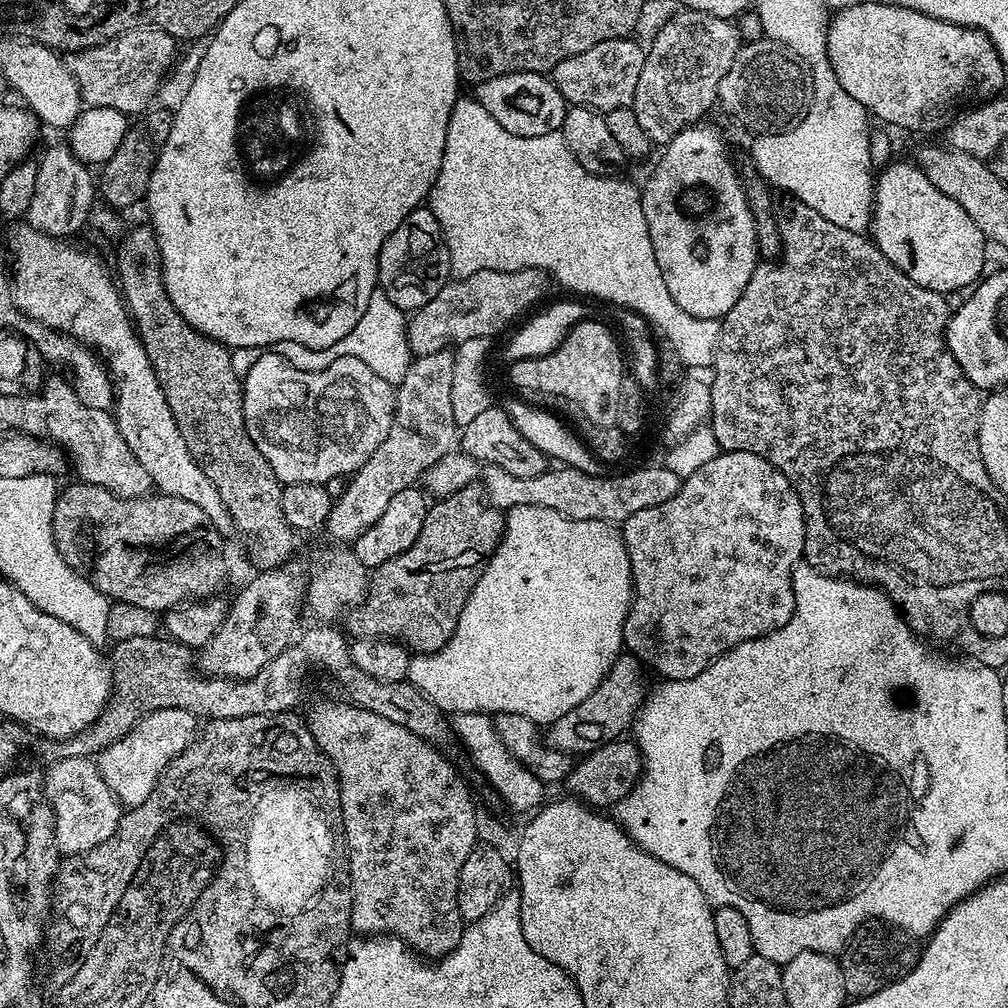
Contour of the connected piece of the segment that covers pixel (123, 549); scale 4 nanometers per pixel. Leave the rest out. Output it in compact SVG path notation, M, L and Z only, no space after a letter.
M75 482L68 489L61 491L56 497L54 506L54 518L52 519L52 529L54 530L54 542L58 546L58 554L66 558L66 562L78 574L85 576L102 594L106 594L113 601L121 604L129 604L132 607L140 607L144 611L153 614L163 614L170 608L181 607L185 602L199 602L205 598L212 598L224 584L224 575L228 572L228 564L224 561L224 548L220 545L222 534L206 518L198 506L192 502L186 502L184 498L174 498L163 494L149 494L147 496L115 496L110 490L102 486L94 486L83 482Z

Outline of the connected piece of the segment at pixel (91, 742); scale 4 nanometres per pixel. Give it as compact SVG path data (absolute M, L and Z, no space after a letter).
M336 626L316 627L320 628L310 629L304 637L301 635L286 650L282 650L274 662L262 666L254 678L245 680L227 680L221 676L201 674L194 667L194 656L189 649L160 634L117 640L111 645L112 691L108 703L91 727L74 737L59 741L59 755L95 757L154 710L177 708L209 721L291 713L298 709L296 707L304 696L304 678L308 668L317 668L333 676L340 683L341 690L348 695L345 697L359 708L382 714L382 718L390 718L390 722L421 736L433 746L440 746L448 734L450 736L449 717L438 706L431 704L416 687L407 682L380 681L367 676L352 664L350 640L343 631L340 633Z

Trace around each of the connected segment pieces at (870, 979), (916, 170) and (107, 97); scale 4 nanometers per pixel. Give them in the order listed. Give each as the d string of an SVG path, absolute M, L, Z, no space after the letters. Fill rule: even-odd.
M876 926L873 932L861 931L852 937L839 957L842 970L842 982L846 986L849 997L869 996L895 980L900 980L916 965L918 948L915 948L913 937L891 926Z
M889 163L879 169L874 180L874 203L872 206L872 223L870 236L876 249L885 256L891 264L898 266L906 278L910 278L918 286L926 290L934 290L941 294L956 292L959 288L968 290L981 279L983 264L986 259L986 241L982 230L974 226L974 218L954 202L954 198L946 198L934 182L925 174L924 169L912 164Z
M135 28L116 40L73 52L66 63L80 90L80 99L93 108L113 108L132 118L153 103L156 91L176 56L178 41L161 28Z

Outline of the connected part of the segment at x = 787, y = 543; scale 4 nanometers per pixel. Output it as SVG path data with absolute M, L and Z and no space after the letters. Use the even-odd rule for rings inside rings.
M721 451L706 466L694 470L694 474L683 477L678 494L658 506L650 506L646 510L638 510L638 514L630 514L630 518L622 521L622 546L628 551L628 570L630 573L630 603L628 613L622 622L622 644L631 655L637 656L640 663L652 668L664 680L685 680L694 678L713 664L722 654L726 654L734 646L742 642L750 642L759 636L770 634L786 622L794 614L794 590L792 589L792 572L801 563L804 554L804 511L798 494L782 473L766 458L758 458L758 454L749 452Z

